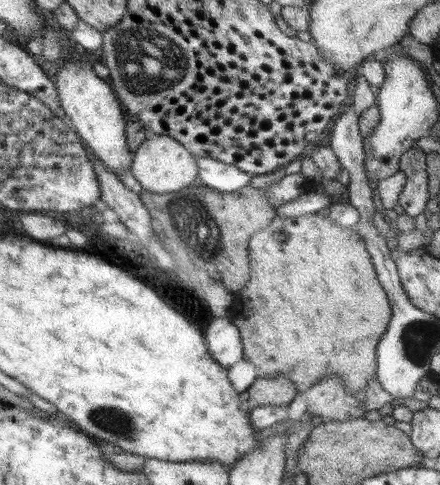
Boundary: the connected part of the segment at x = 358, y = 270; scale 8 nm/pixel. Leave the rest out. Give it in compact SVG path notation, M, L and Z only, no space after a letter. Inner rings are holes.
M277 214L264 230L251 236L248 259L250 280L236 294L231 312L237 319L243 359L258 369L258 378L282 374L296 384L296 391L302 392L305 384L320 383L336 374L344 381L345 392L364 391L375 378L377 344L388 328L392 310L363 238L354 228L342 228L327 216Z

